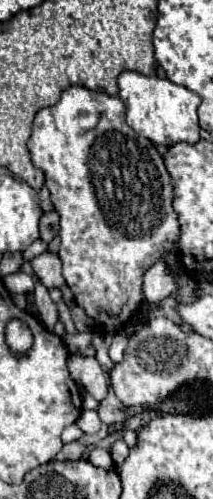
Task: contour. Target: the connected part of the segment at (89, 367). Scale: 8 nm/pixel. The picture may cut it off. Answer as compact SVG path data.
M72 355L68 359L68 369L76 383L80 383L96 401L106 399L108 395L108 383L106 375L100 367L100 363L94 357L76 357Z

